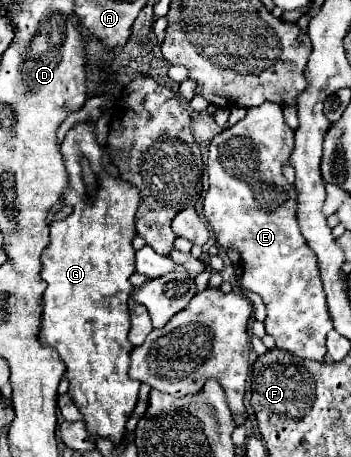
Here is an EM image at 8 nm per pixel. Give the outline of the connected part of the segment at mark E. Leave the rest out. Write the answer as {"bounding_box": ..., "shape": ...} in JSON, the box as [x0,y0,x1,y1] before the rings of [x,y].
{"bounding_box":[203,102,333,360],"shape":[[[265,102],[257,108],[249,108],[241,122],[217,134],[209,146],[209,190],[203,200],[203,216],[211,224],[217,244],[241,252],[245,270],[243,286],[263,298],[267,306],[265,330],[275,338],[277,348],[287,350],[299,358],[321,360],[327,354],[325,336],[329,330],[333,330],[333,322],[327,310],[321,276],[317,274],[317,258],[313,258],[313,250],[309,250],[297,224],[297,190],[281,174],[281,168],[289,162],[291,152],[293,130],[285,124],[281,106]]]}

